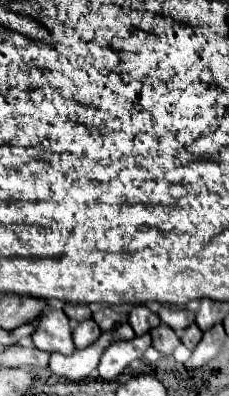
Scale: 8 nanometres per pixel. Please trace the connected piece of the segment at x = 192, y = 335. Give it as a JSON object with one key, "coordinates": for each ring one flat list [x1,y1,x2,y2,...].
{"coordinates":[[191,325,191,327,187,327,183,333,181,333,181,341,183,341,183,345,187,347,187,349,195,349,195,345,201,341,201,337,203,337,203,333,201,333,201,329,197,327,197,325]]}

